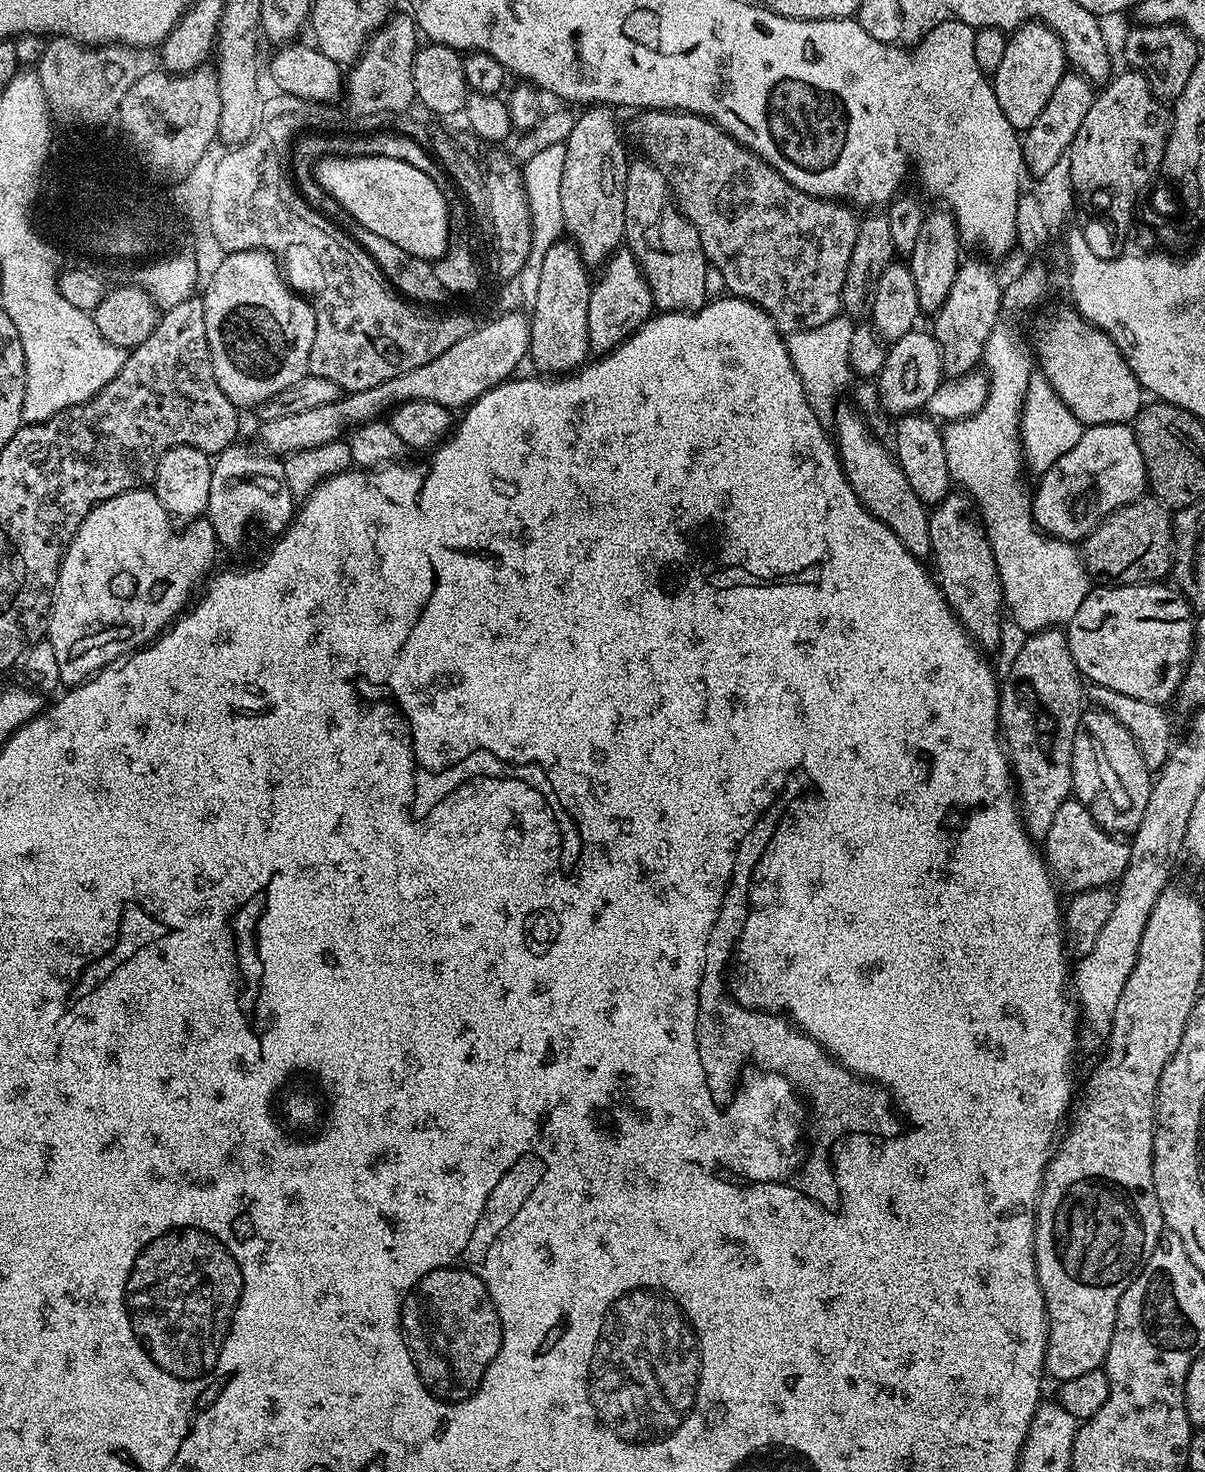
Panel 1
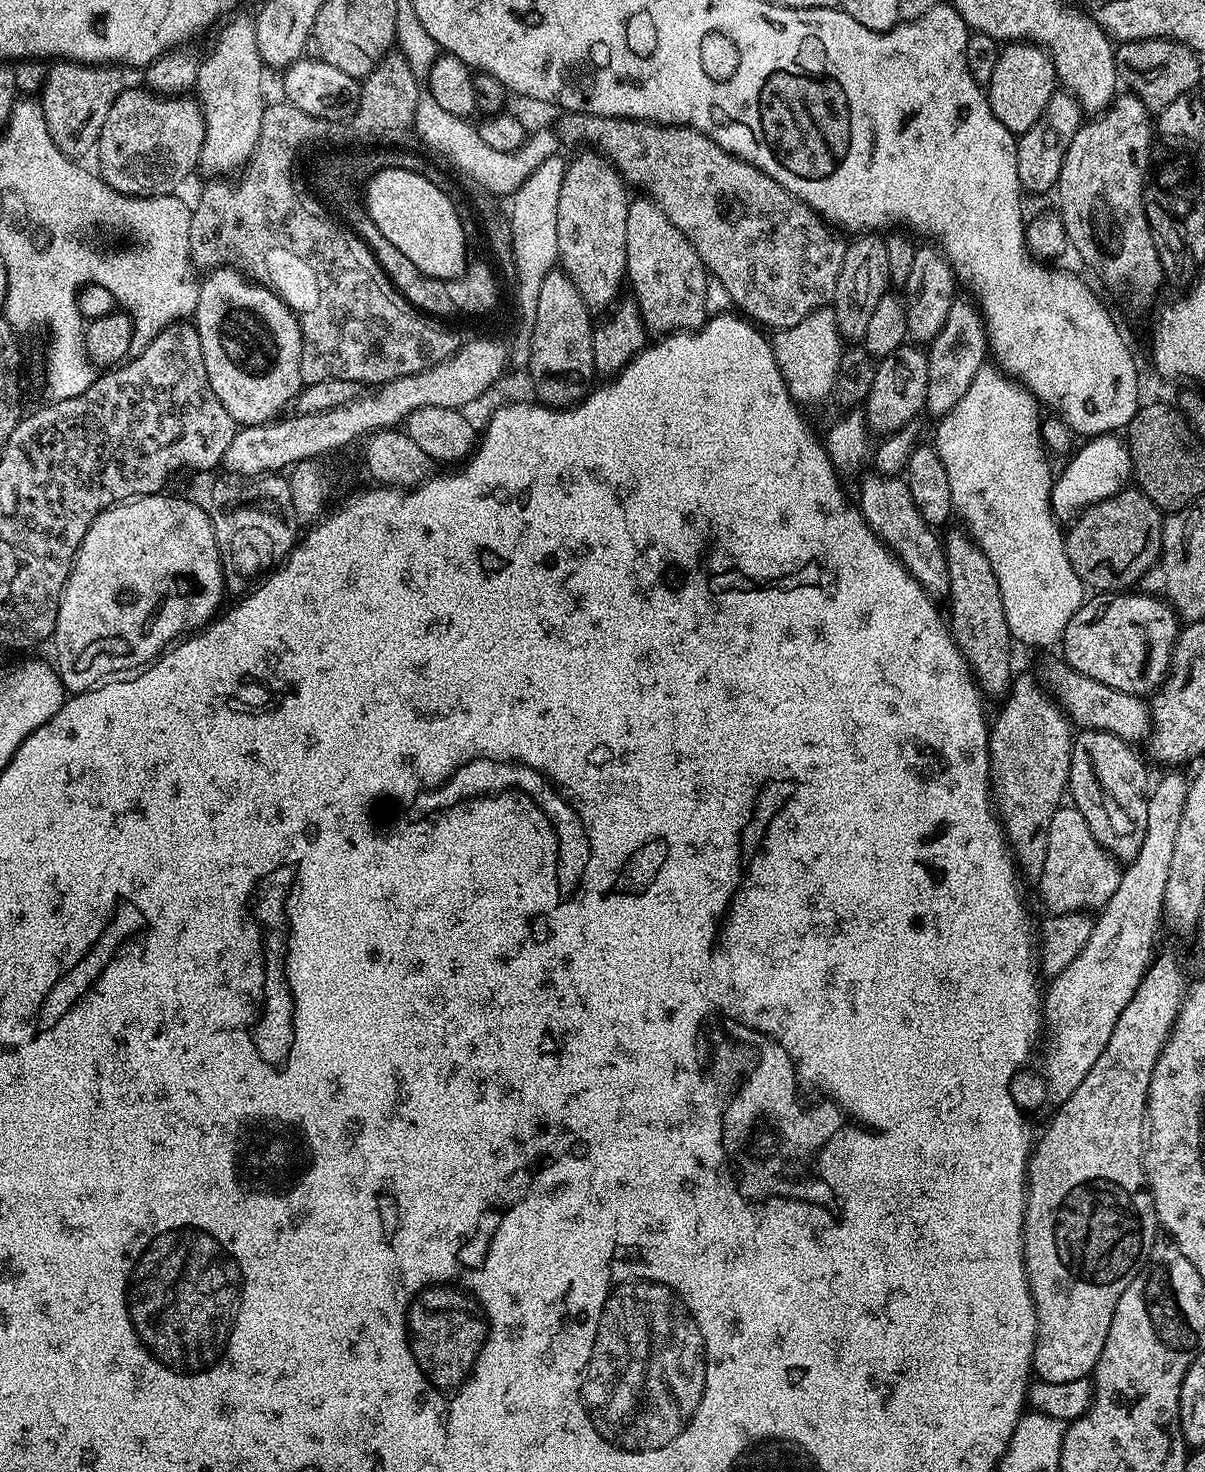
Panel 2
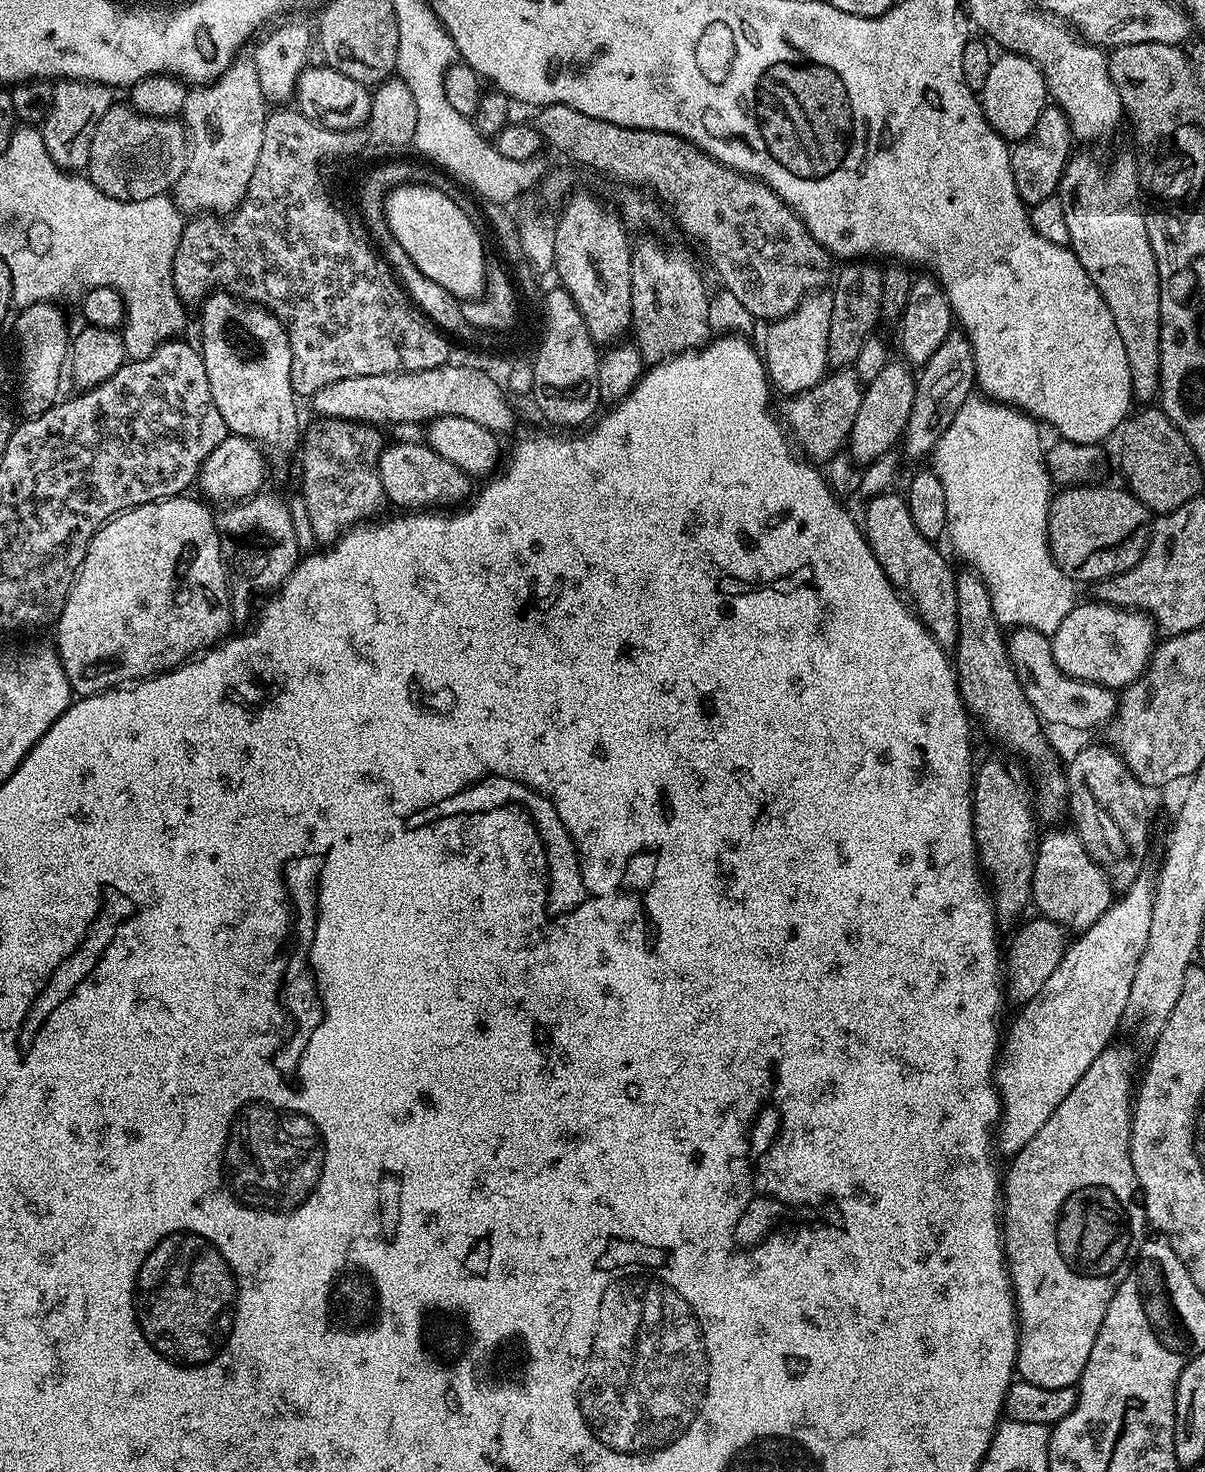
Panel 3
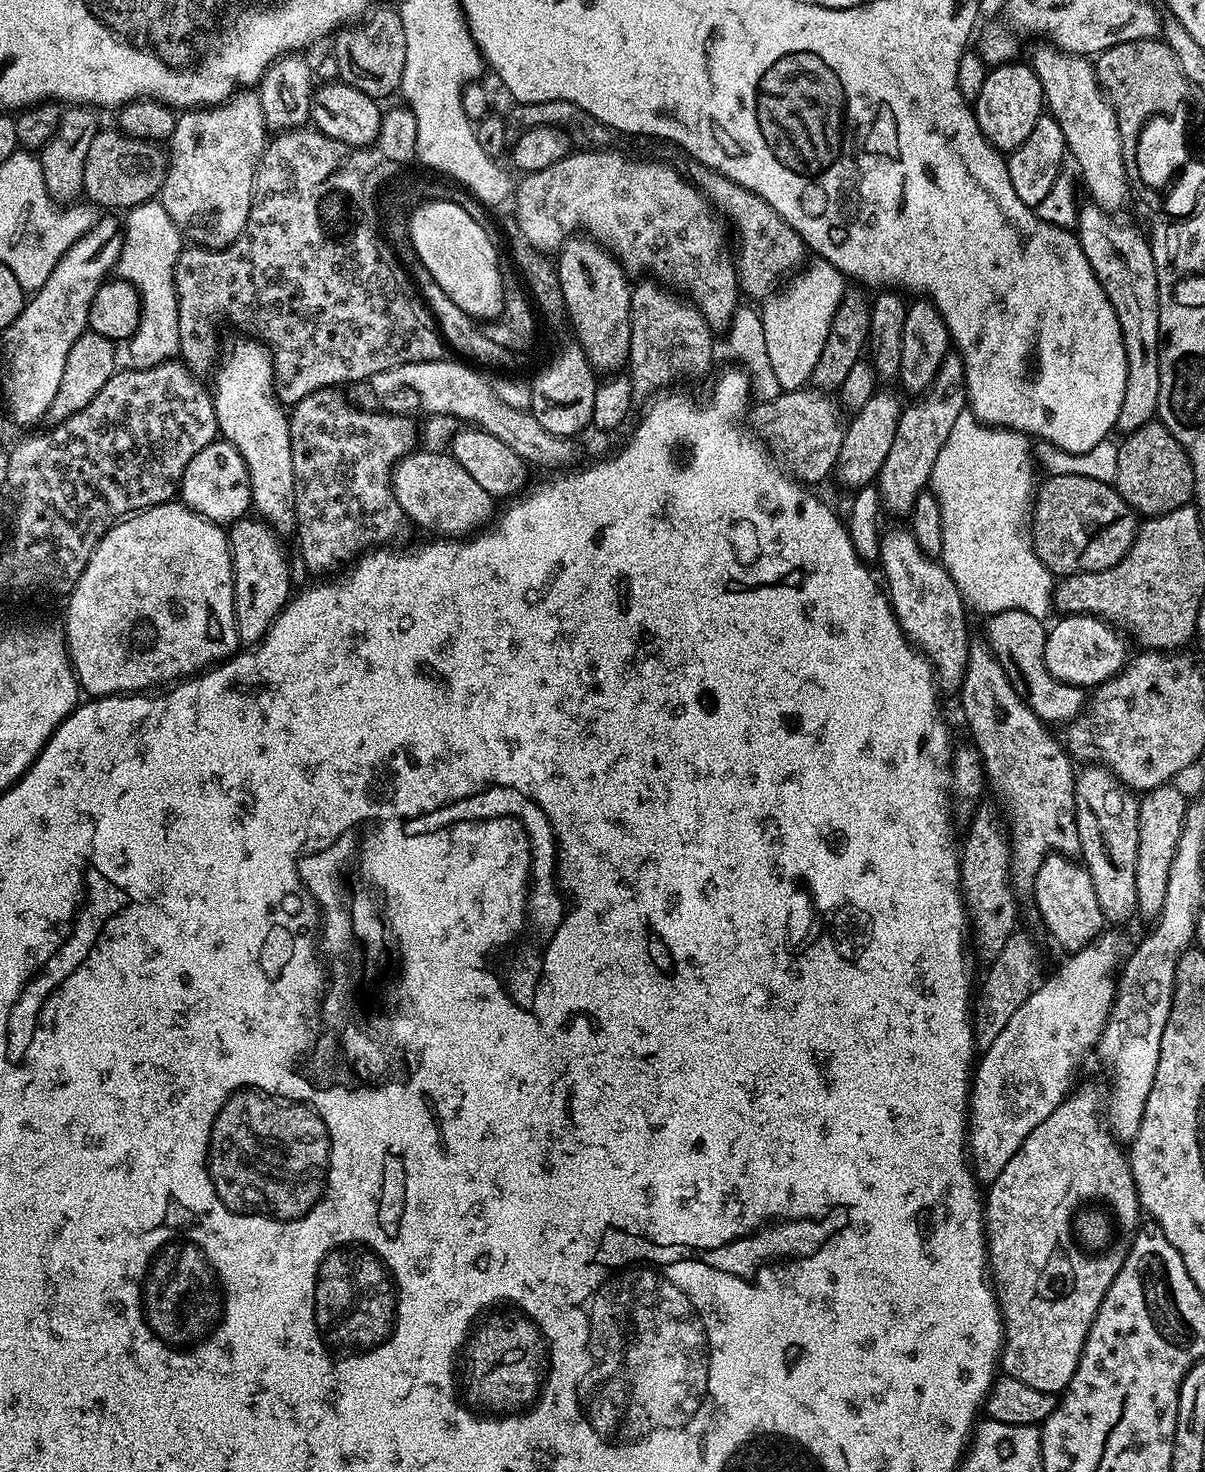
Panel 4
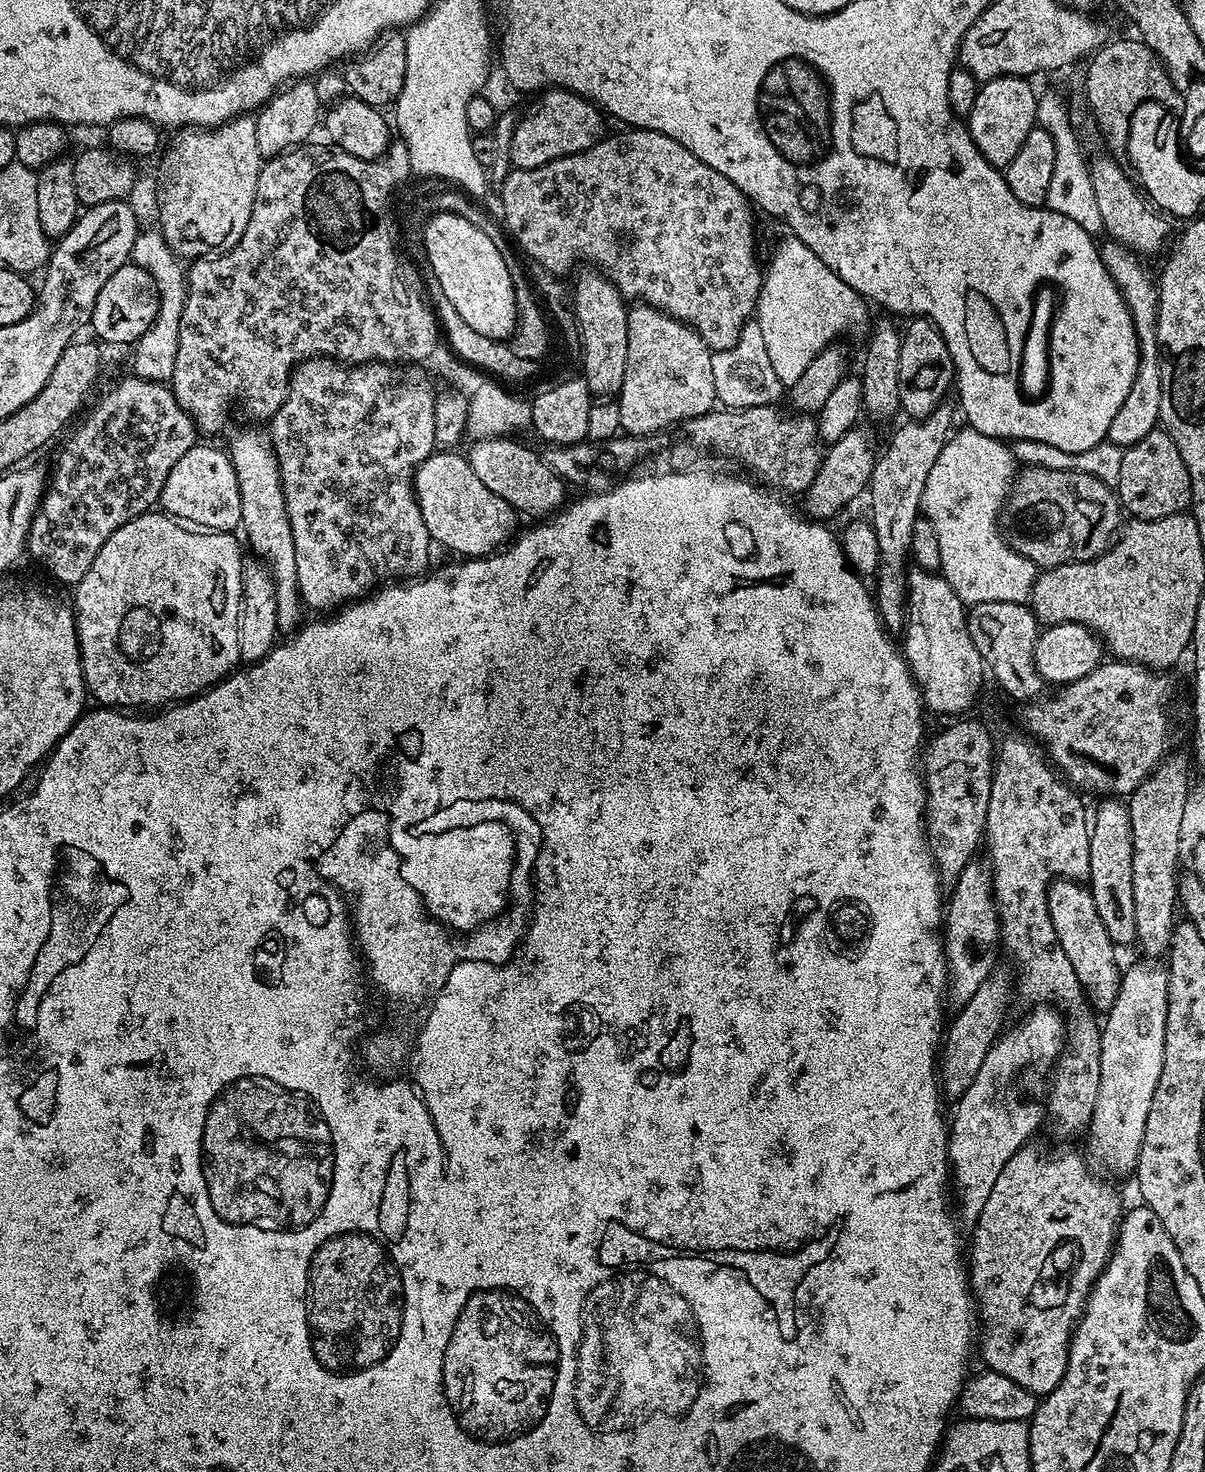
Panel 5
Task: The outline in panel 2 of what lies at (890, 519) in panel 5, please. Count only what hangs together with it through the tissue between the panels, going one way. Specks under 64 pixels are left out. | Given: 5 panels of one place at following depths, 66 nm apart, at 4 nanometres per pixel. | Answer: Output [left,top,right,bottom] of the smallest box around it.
[924,298,988,418]

